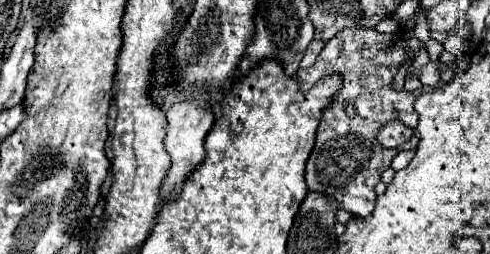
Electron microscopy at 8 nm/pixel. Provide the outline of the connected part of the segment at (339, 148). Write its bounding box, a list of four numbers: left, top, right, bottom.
[297,17,419,217]

